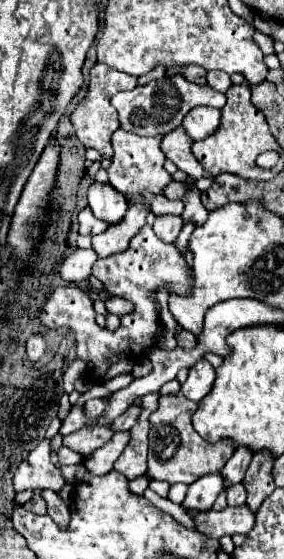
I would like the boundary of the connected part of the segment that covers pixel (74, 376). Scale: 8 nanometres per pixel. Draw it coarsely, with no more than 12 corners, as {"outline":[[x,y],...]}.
{"outline":[[74,360],[64,372],[66,394],[74,390],[74,382],[82,378],[86,368],[82,360]]}

